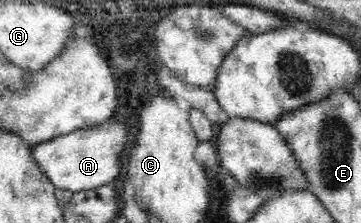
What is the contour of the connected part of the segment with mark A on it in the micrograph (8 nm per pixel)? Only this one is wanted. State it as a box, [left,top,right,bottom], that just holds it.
[31,119,128,193]

